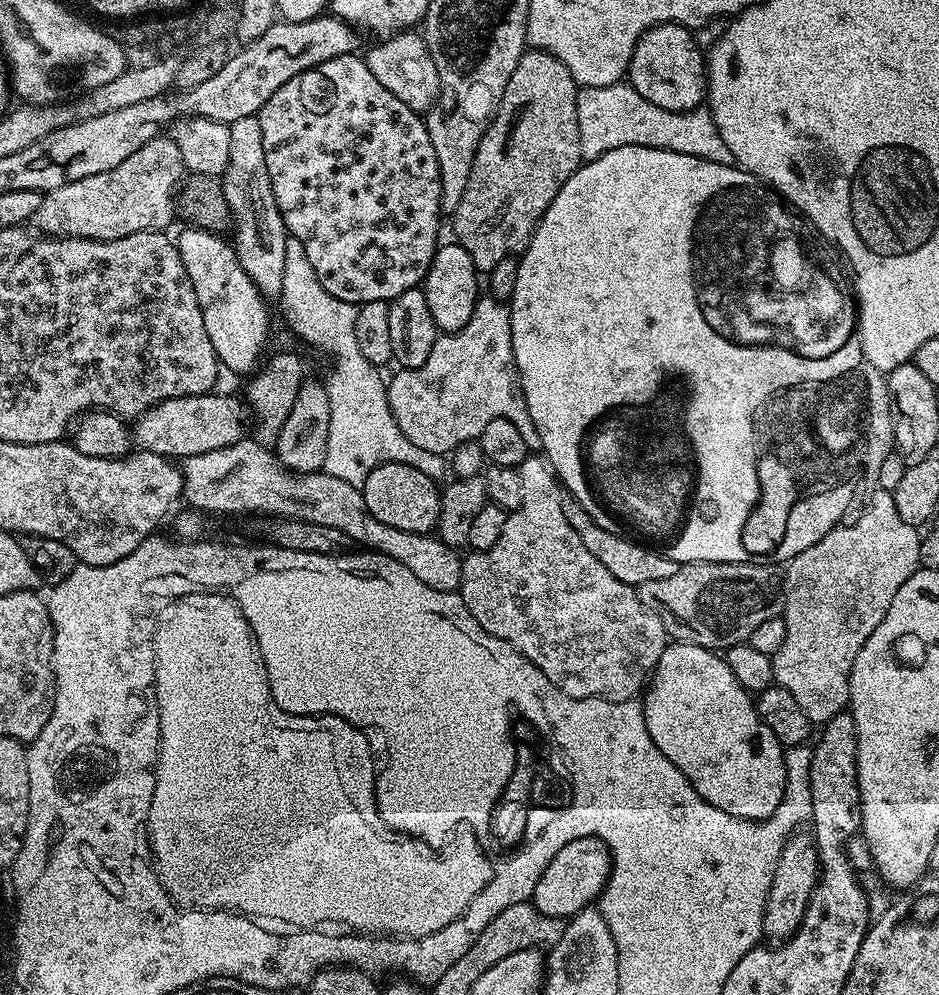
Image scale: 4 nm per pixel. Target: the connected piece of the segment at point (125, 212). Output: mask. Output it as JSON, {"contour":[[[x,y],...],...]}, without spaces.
{"contour":[[[171,135],[155,136],[146,146],[134,150],[126,162],[114,166],[114,170],[102,170],[102,174],[90,174],[90,178],[78,178],[78,182],[66,182],[54,190],[43,193],[44,201],[38,206],[31,223],[37,233],[49,238],[76,236],[79,240],[117,240],[139,232],[159,232],[167,229],[178,208],[178,193],[185,179],[186,169],[180,147]]]}

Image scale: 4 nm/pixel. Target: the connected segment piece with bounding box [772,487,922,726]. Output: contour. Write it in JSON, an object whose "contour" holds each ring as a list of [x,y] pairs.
{"contour":[[[887,487],[874,489],[868,496],[868,504],[869,508],[865,507],[861,511],[858,522],[849,524],[840,522],[837,523],[837,528],[829,527],[827,531],[813,539],[816,540],[813,544],[806,545],[793,560],[791,557],[782,572],[782,615],[786,622],[786,639],[782,642],[782,650],[778,650],[778,654],[772,657],[774,681],[779,687],[790,690],[790,695],[798,702],[798,706],[802,706],[806,718],[816,726],[823,726],[827,720],[834,718],[834,714],[845,711],[849,707],[850,674],[854,670],[854,658],[858,658],[858,650],[862,650],[866,638],[870,638],[870,634],[874,634],[874,630],[878,630],[878,622],[882,622],[882,618],[886,618],[886,610],[890,610],[890,602],[894,602],[894,594],[898,594],[902,582],[906,582],[906,578],[913,576],[921,567],[921,533],[906,522],[902,522],[902,517],[898,515],[898,506],[894,506],[891,491]]]}

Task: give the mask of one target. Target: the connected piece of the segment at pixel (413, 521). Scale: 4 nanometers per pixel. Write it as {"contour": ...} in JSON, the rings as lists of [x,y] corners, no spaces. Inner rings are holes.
{"contour":[[[398,462],[378,465],[366,478],[362,491],[366,498],[366,510],[370,510],[378,522],[394,526],[394,530],[428,534],[440,523],[441,489],[437,481],[431,480],[413,466],[400,465]]]}

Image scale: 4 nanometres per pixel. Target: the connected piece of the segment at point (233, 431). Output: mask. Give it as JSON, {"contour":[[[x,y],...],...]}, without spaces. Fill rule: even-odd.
{"contour":[[[216,395],[179,396],[148,408],[143,414],[135,417],[131,425],[130,431],[135,443],[145,452],[153,452],[169,458],[204,454],[206,450],[218,450],[222,446],[237,444],[246,436],[245,405],[241,401],[240,405],[232,396]]]}

